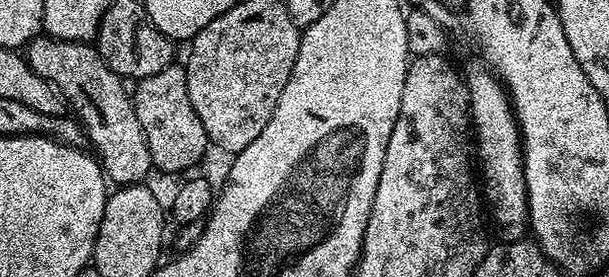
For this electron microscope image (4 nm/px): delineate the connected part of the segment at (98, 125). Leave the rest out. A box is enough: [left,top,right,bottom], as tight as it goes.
[23,33,154,185]

